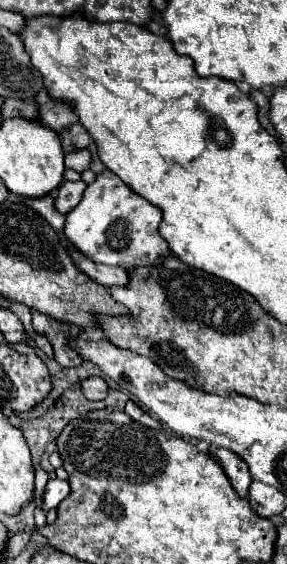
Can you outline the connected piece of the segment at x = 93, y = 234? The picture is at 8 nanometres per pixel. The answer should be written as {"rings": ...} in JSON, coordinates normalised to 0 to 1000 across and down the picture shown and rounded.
{"rings":[[[359,301],[296,337],[289,355],[226,383],[220,415],[233,429],[268,440],[282,450],[296,450],[310,461],[338,468],[380,468],[380,472],[422,472],[443,479],[470,479],[484,472],[554,472],[561,457],[589,454],[596,443],[582,429],[554,418],[554,394],[561,394],[561,372],[547,372],[519,355],[470,344],[443,326],[422,323],[408,309],[387,301]]]}

